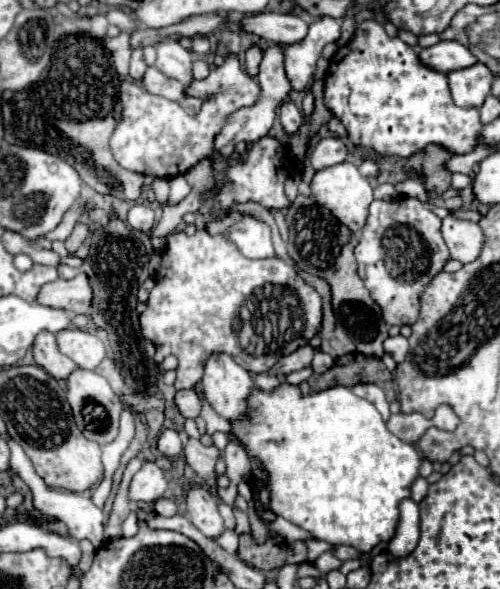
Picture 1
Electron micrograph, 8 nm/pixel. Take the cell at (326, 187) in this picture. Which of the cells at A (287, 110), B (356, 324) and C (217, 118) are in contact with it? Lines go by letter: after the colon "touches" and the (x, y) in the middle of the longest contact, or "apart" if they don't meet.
A: apart
B: touches (333, 214)
C: apart

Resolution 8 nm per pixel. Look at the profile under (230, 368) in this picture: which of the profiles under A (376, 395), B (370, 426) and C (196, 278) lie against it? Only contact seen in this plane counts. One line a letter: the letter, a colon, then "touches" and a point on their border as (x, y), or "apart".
A: apart
B: touches (247, 408)
C: touches (231, 357)

